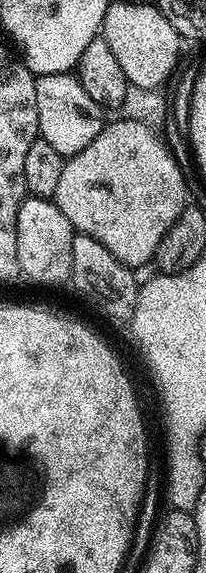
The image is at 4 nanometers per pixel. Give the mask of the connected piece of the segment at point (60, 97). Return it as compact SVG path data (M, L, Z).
M68 72L47 74L35 79L35 106L39 114L39 136L62 156L68 158L79 154L91 143L103 127L103 109L83 90L76 75Z

